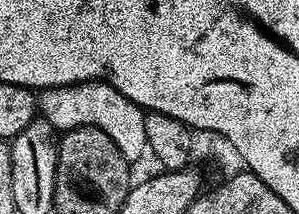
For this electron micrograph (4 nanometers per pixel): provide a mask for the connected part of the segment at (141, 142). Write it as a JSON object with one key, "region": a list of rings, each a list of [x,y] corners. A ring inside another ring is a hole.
{"region":[[[102,80],[98,82],[82,82],[76,86],[58,86],[52,90],[44,90],[38,95],[39,114],[57,132],[66,132],[73,128],[92,126],[101,128],[117,148],[121,148],[121,156],[132,164],[142,154],[148,153],[147,137],[145,136],[145,120],[147,114],[129,96],[121,96],[117,88],[113,88],[110,82]]]}

